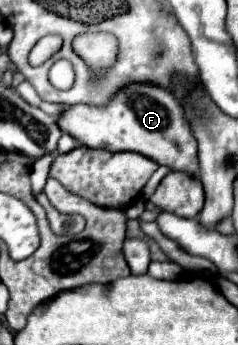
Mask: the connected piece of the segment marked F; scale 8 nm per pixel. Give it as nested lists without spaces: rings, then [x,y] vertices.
[[[130,84],[122,88],[106,106],[66,106],[66,110],[58,116],[58,126],[62,132],[74,136],[88,148],[104,148],[110,152],[138,152],[160,166],[168,166],[174,172],[186,172],[190,176],[198,176],[198,142],[186,124],[184,110],[180,102],[166,90],[154,88],[148,84]]]

